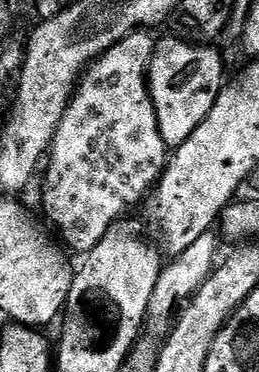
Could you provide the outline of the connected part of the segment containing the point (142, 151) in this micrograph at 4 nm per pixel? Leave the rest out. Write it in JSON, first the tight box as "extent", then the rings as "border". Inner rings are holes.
{"extent":[41,29,167,252],"border":[[[145,29],[131,32],[85,68],[53,134],[43,167],[45,184],[41,187],[41,207],[47,223],[49,218],[48,226],[70,252],[95,249],[113,224],[124,216],[121,214],[137,202],[138,206],[148,196],[165,170],[167,148],[159,133],[155,107],[149,100],[147,76],[155,46],[154,36],[149,35],[152,34]]]}

